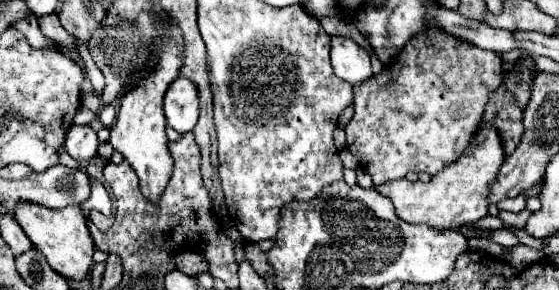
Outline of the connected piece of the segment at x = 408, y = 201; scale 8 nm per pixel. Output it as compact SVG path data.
M482 127L464 153L454 163L446 165L444 171L436 173L432 181L412 183L408 179L396 179L384 185L376 185L376 189L392 201L394 211L402 221L412 225L424 223L440 231L458 231L460 227L472 225L488 215L488 185L496 179L504 159L506 155L496 129Z

